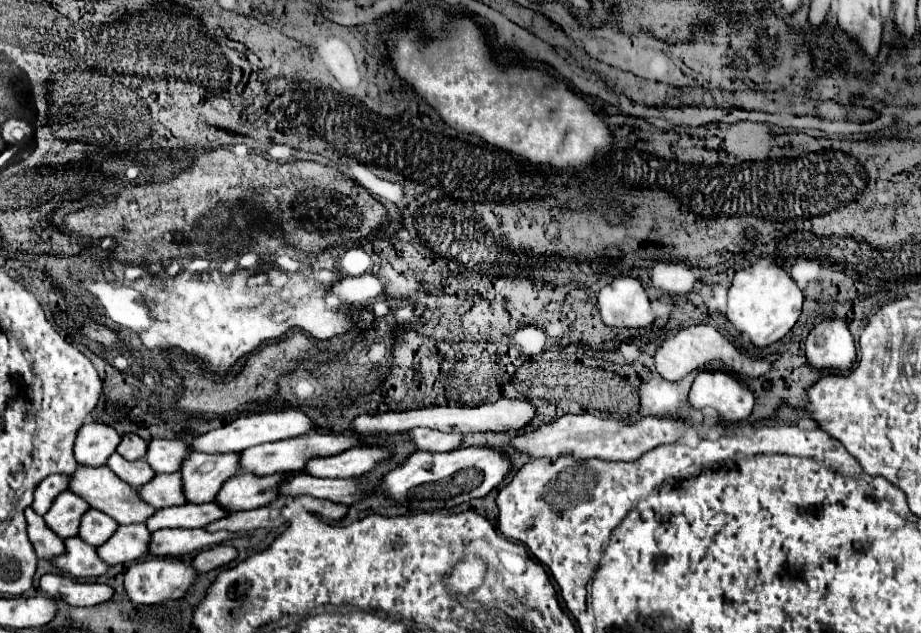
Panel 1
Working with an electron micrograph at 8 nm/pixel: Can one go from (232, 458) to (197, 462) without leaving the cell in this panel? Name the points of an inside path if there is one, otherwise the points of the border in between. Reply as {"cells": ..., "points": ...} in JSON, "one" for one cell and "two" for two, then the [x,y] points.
{"cells":"one","points":[[201,459]]}

